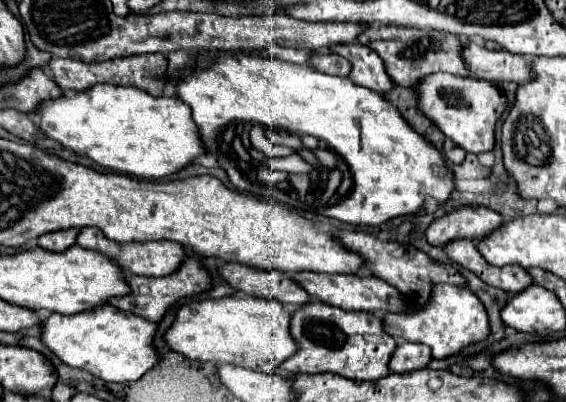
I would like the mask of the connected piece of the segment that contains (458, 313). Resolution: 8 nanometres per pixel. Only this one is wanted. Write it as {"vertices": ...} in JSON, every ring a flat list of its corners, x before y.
{"vertices":[[435,286,433,298,427,306,423,306,419,312,403,314,403,316,391,316,385,314,385,328,391,336,403,342,419,342,427,344,433,350,433,358,445,360,449,356,459,354,471,344,477,344,485,340,489,330,489,318,481,304,481,300,469,290,469,288,457,288,457,286]]}

